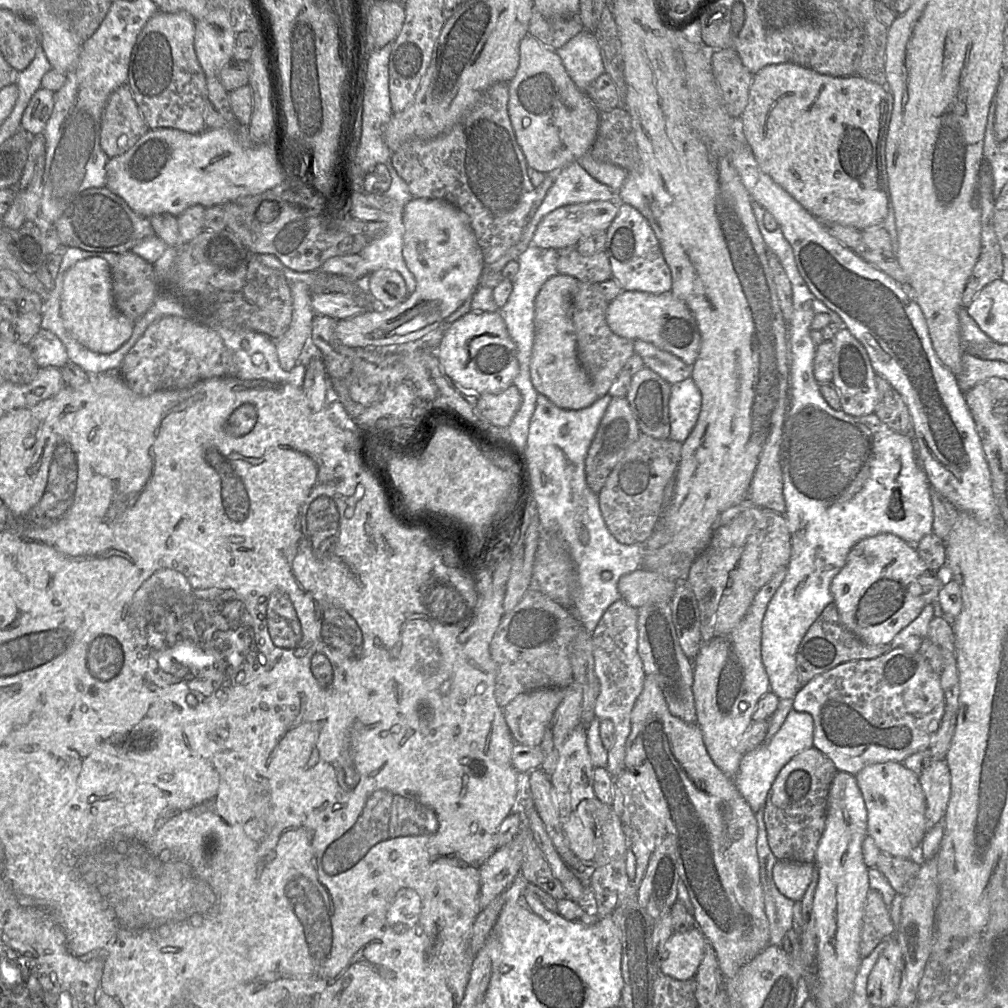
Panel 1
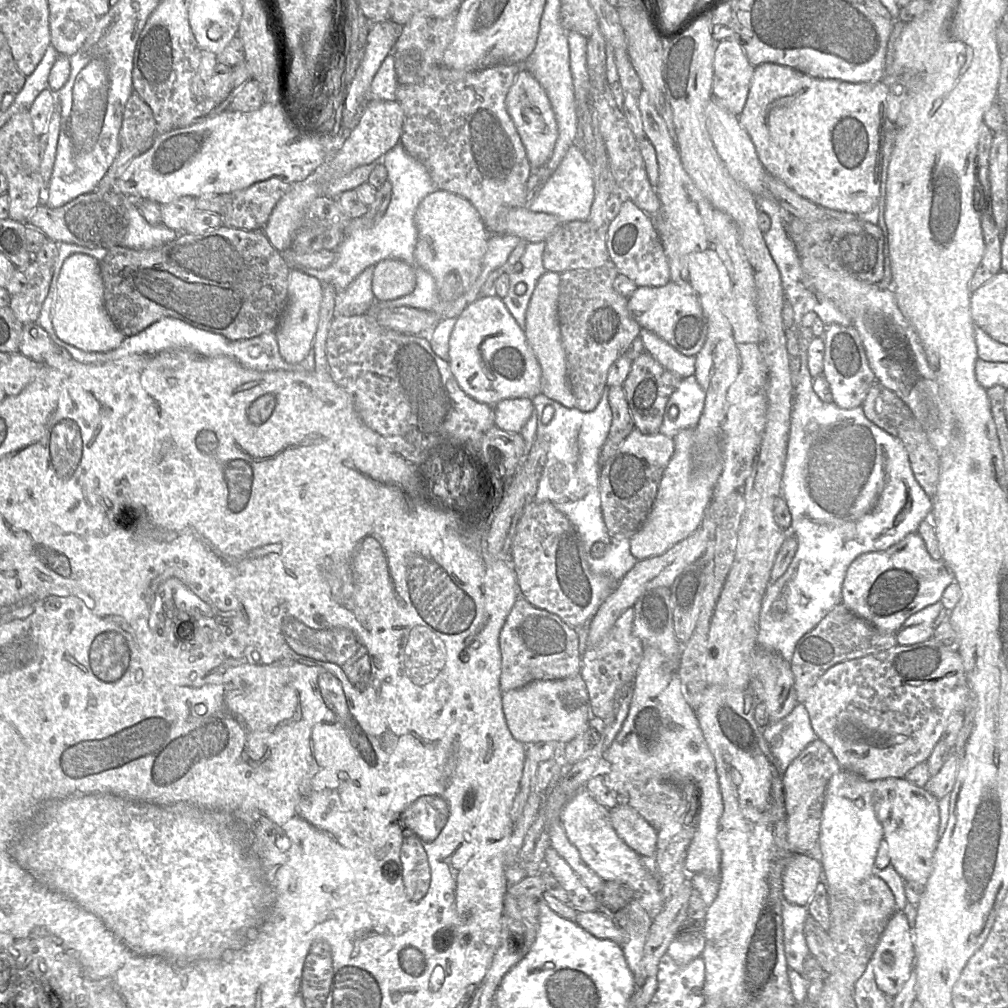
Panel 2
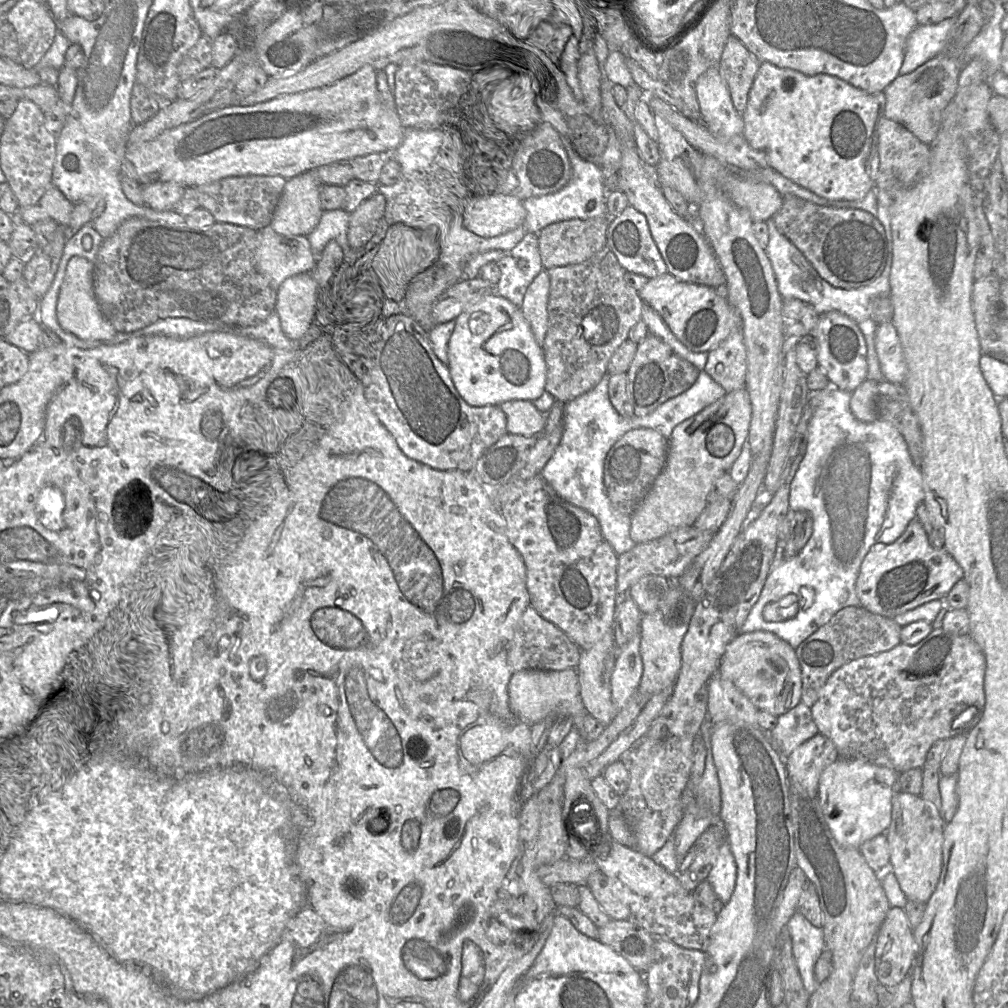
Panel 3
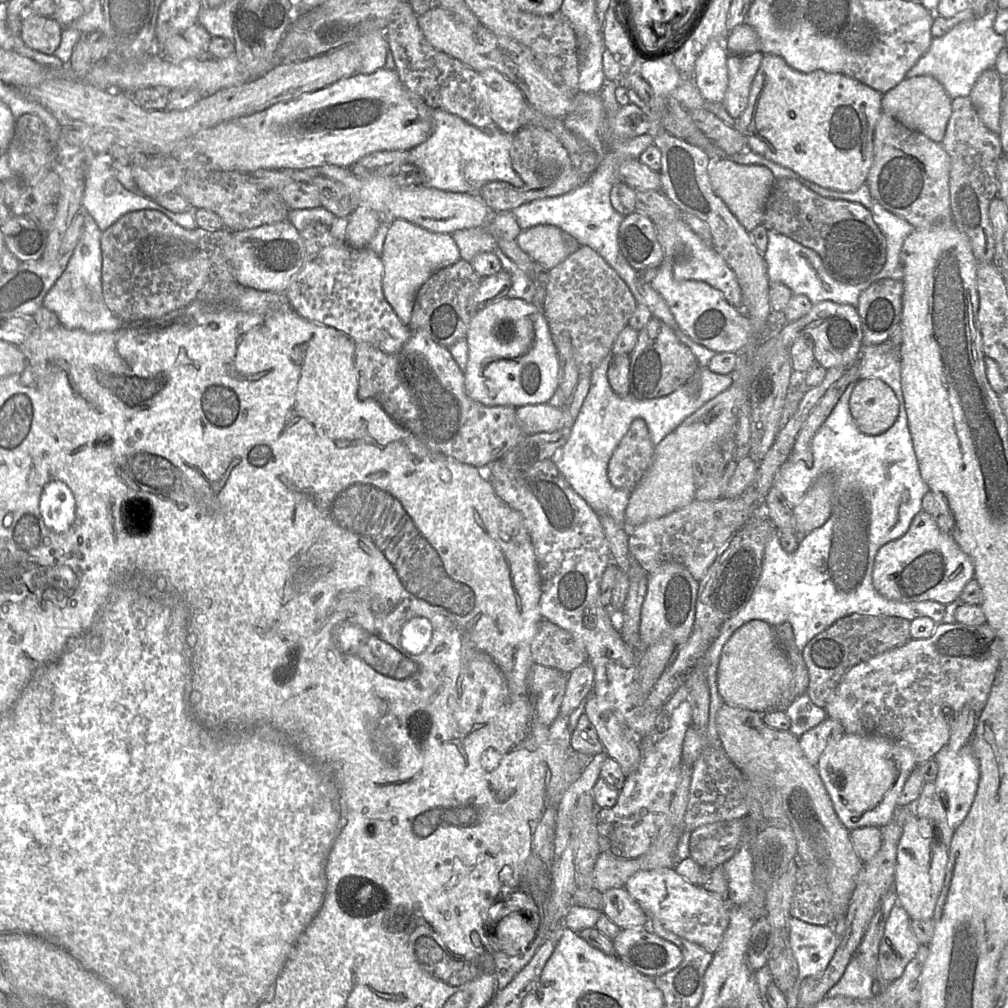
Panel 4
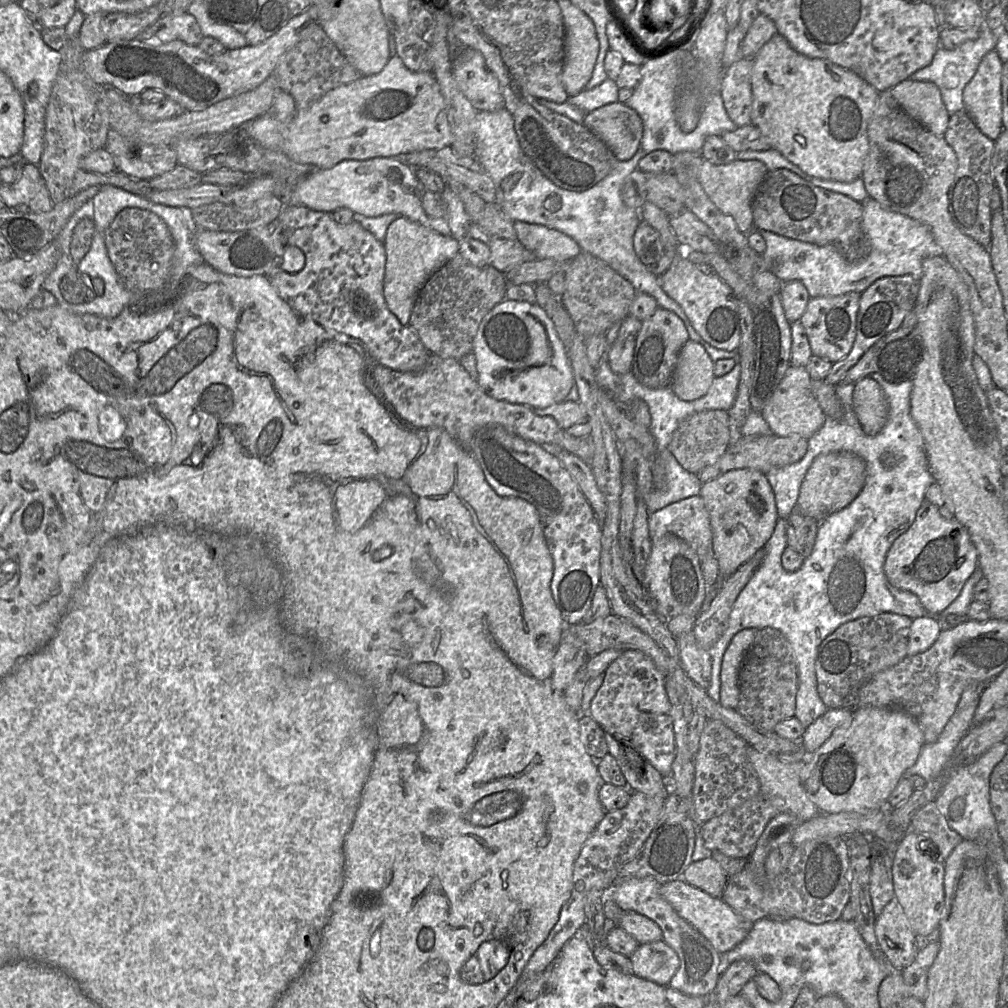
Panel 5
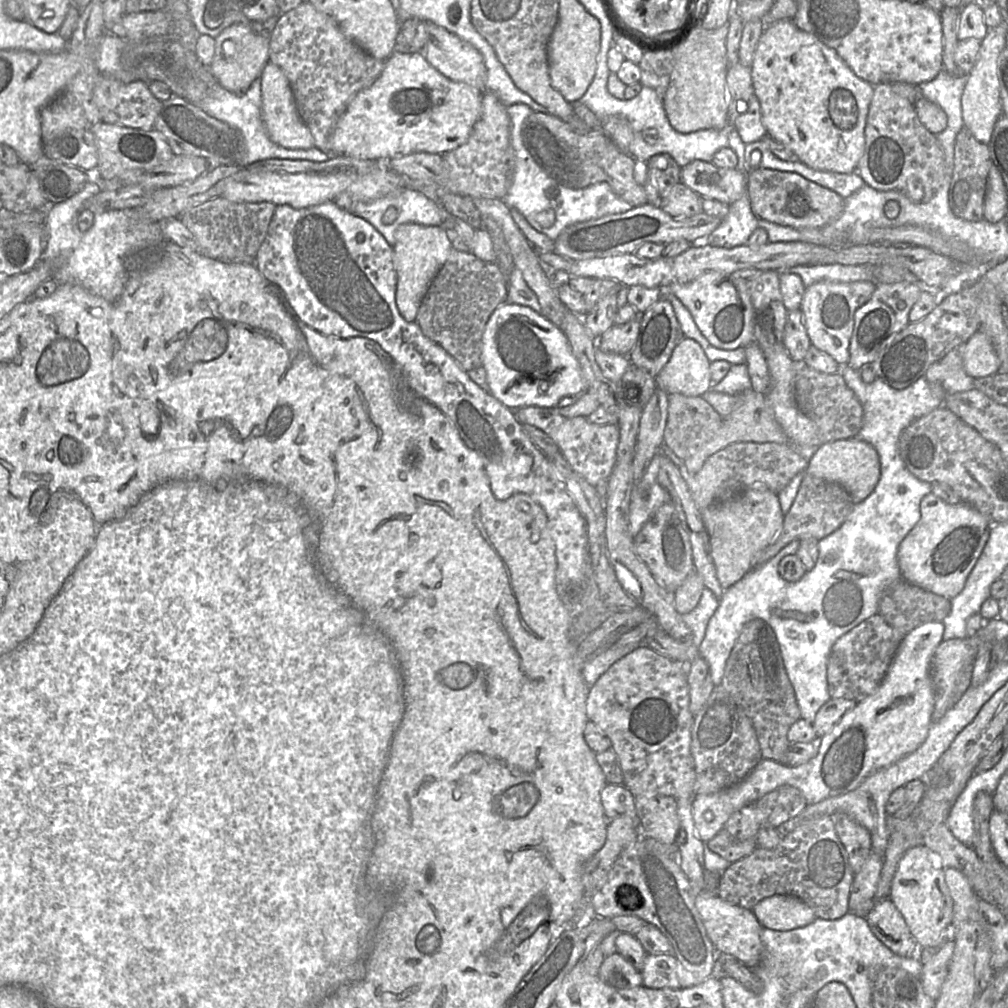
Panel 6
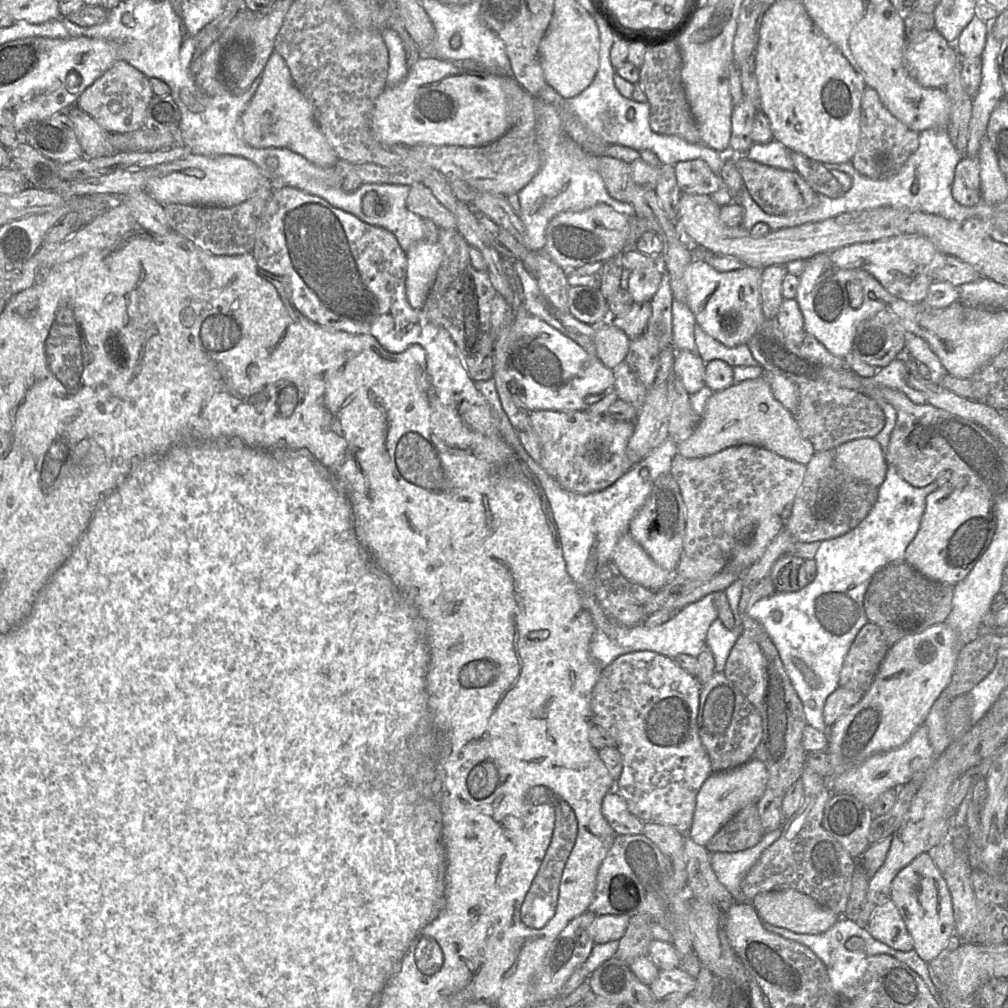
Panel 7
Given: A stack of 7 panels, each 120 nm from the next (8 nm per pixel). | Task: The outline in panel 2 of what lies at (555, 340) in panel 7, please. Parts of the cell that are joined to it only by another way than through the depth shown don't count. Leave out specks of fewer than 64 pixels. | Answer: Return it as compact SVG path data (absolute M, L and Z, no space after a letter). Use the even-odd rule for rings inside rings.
M496 296L478 297L456 319L449 339L450 370L470 397L494 406L503 399L534 398L541 393L541 367L524 330Z

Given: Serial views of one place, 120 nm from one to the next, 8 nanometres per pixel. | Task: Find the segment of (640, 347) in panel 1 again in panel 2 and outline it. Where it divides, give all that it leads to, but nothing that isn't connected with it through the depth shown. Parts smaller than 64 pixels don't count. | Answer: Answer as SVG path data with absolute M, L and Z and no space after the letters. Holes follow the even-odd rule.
M641 328L639 336L643 342L644 351L651 354L665 369L679 378L686 378L694 374L695 356L681 354L665 340L647 329Z

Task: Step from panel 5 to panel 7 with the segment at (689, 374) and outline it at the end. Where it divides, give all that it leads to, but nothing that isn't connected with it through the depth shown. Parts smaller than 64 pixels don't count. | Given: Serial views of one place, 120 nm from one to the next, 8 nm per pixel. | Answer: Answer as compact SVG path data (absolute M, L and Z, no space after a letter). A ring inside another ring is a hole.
M688 350L675 352L673 371L680 377L689 395L698 392L705 386L705 364L698 353Z

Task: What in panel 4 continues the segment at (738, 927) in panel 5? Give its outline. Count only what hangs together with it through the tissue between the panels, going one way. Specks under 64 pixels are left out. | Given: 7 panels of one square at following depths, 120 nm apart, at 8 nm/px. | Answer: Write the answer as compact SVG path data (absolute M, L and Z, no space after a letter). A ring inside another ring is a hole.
M657 868L638 871L624 885L626 891L641 906L651 919L657 919L662 926L686 940L698 944L706 951L714 954L729 925L729 906L701 886L695 885L679 875L674 868Z

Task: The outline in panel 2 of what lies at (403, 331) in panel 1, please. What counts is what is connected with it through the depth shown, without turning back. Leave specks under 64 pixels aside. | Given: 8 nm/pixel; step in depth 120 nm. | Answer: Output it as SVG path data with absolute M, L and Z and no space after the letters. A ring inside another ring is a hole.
M436 189L420 202L414 220L418 233L415 264L433 276L441 302L454 302L479 276L490 234L467 199L441 189Z

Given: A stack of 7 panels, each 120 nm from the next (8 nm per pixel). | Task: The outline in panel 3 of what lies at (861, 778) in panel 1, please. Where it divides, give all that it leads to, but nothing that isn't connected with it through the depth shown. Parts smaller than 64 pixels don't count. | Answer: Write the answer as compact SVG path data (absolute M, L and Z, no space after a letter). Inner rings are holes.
M896 791L892 799L891 823L886 831L890 870L895 874L907 900L926 904L934 893L942 870L944 827L935 805L920 795Z

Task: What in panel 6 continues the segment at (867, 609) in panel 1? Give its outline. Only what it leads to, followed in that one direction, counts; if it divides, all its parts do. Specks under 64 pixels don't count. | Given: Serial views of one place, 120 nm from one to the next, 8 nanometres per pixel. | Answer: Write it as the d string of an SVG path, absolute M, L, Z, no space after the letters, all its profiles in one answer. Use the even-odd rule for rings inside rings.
M933 493L922 498L920 513L920 520L898 546L901 576L907 582L951 600L963 590L989 539L992 523L971 505L963 502L951 505Z

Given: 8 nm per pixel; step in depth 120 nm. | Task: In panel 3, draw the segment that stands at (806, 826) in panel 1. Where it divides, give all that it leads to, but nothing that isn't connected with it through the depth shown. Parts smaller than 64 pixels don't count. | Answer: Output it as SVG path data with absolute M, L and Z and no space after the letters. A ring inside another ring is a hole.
M818 733L808 739L793 750L788 758L785 758L785 764L789 779L789 789L794 787L798 792L805 792L809 797L818 797L819 780L823 771L839 758L836 746L831 739L825 735Z

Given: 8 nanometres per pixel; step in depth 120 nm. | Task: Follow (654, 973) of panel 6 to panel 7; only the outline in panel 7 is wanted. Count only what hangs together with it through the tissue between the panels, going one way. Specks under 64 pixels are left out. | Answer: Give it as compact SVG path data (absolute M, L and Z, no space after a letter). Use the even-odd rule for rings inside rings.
M682 967L660 970L649 988L657 1000L681 1001L692 994L697 981Z

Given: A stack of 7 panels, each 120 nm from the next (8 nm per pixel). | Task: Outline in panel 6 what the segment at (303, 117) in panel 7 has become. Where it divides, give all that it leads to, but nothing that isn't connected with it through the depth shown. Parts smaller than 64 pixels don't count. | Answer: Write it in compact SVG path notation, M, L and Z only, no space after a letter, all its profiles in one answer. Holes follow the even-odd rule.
M268 61L260 75L262 91L262 116L270 139L290 149L309 149L315 147L314 138L307 125L300 118L293 92L284 71Z

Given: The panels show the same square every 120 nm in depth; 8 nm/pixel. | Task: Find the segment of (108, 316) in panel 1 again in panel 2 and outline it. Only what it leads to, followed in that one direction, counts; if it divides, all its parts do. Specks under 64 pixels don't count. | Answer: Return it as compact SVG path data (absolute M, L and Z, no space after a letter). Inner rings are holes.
M72 254L63 263L52 307L52 322L64 342L88 352L108 352L118 348L125 335L116 326L105 307L100 261L82 254Z

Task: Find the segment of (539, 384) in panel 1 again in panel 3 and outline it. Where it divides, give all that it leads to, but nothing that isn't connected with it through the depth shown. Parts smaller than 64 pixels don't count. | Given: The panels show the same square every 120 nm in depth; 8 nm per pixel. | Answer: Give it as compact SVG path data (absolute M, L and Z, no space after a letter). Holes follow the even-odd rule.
M541 271L526 290L521 307L524 318L530 325L534 338L543 347L548 329L548 297L550 279L547 271Z

